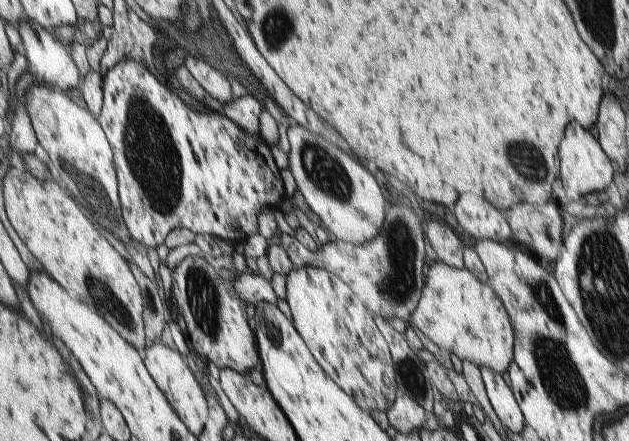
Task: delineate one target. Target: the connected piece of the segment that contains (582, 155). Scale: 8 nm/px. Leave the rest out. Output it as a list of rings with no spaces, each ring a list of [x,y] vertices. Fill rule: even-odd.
[[[580,126],[570,127],[570,131],[566,131],[566,139],[562,139],[562,171],[559,171],[560,183],[568,201],[578,202],[586,194],[606,189],[613,176],[610,160],[602,151],[593,131]]]

